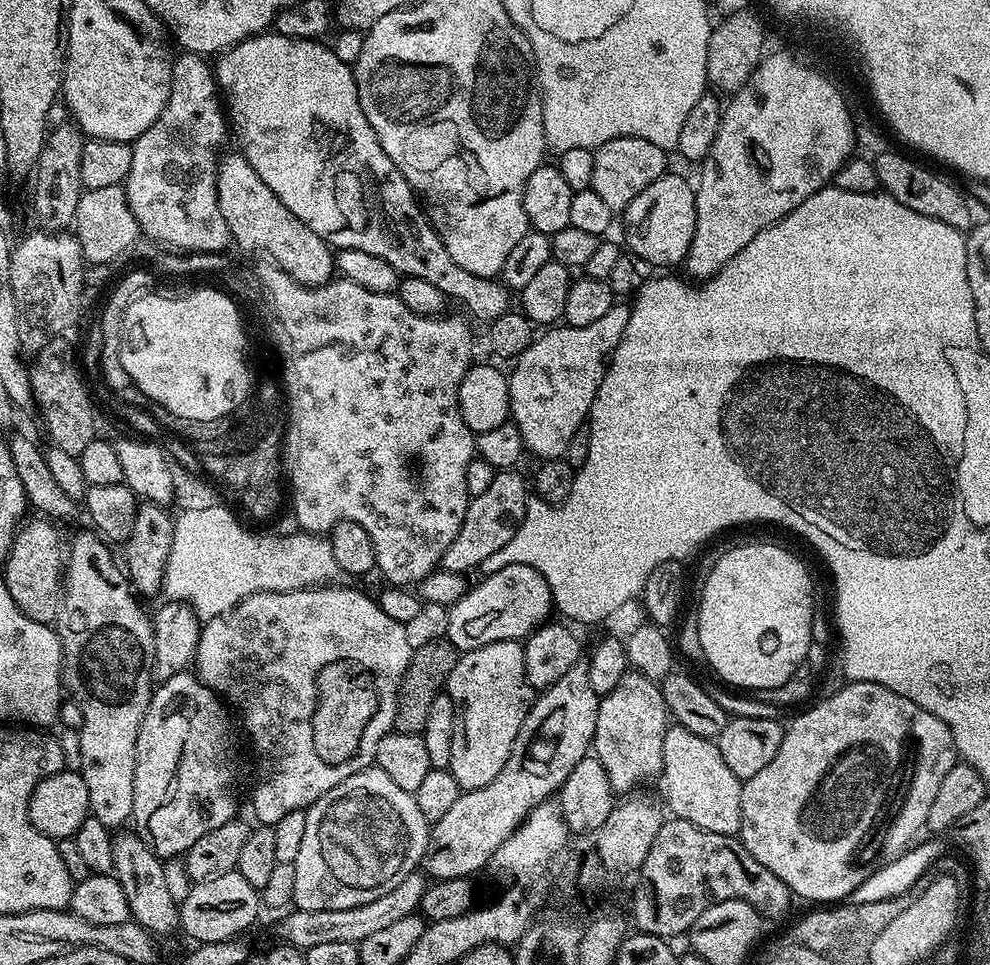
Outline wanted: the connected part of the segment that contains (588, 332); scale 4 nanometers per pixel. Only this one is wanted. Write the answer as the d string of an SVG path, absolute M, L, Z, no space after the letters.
M616 302L602 318L590 322L590 326L552 326L535 337L529 348L511 365L512 372L507 373L510 386L511 423L518 426L518 434L522 434L522 442L529 453L537 456L537 461L558 460L563 457L566 446L570 446L570 438L585 427L588 411L592 409L594 398L598 394L598 386L602 386L602 378L608 369L614 350L626 330L626 322L630 308L627 303Z

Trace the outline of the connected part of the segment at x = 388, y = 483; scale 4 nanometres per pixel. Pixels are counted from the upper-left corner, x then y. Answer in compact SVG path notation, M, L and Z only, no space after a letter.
M268 262L268 270L277 270L268 274L268 292L272 295L270 312L273 312L275 322L270 332L282 364L283 387L286 389L286 447L282 452L282 468L287 483L288 480L292 483L291 511L296 513L303 531L317 534L331 532L338 520L358 522L358 526L370 534L370 542L374 542L376 568L388 579L385 581L392 586L416 586L441 567L446 546L458 538L458 530L462 530L462 518L466 518L468 509L470 497L466 490L466 466L470 466L476 456L476 436L470 426L466 426L460 413L458 390L462 378L474 363L473 325L463 315L423 316L410 310L410 306L406 306L399 295L371 292L366 290L366 286L358 286L358 282L333 278L326 284L309 286L299 284L293 276L286 274L286 270L271 262Z

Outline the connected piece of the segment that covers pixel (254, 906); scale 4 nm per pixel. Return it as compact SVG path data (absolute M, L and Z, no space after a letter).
M234 871L222 874L219 878L193 883L188 889L186 898L179 901L178 907L182 932L185 932L196 944L213 944L223 940L235 940L244 934L240 932L246 931L255 922L256 915L262 912L262 896L257 888L246 882L246 878L240 872Z

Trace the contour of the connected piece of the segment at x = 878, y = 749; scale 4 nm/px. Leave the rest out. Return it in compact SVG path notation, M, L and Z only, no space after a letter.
M857 680L845 683L845 688L837 690L833 696L825 698L821 704L813 708L805 707L801 716L796 716L784 729L782 746L778 746L778 754L754 778L743 781L742 784L742 822L738 833L739 840L744 843L746 850L754 854L766 870L778 874L782 882L786 882L789 893L793 897L801 896L804 900L820 900L816 902L844 902L852 891L870 878L872 874L885 863L895 859L917 839L916 835L925 831L930 806L938 791L942 778L946 778L953 766L958 763L958 753L954 746L954 738L942 722L942 718L934 718L922 706L914 706L910 698L902 698L902 694L894 694L894 690L886 690L886 686L878 686L874 682L858 682Z

